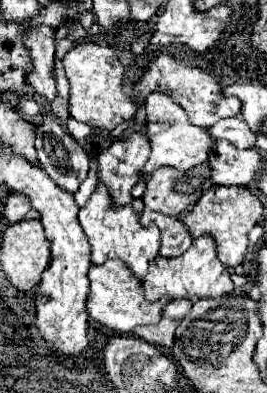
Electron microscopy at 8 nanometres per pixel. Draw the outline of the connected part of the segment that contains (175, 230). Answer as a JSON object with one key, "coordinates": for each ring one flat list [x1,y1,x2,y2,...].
{"coordinates":[[145,209,139,215,139,223,143,227,149,227,149,225,157,225,159,227,159,231,161,231,159,255,161,257,177,257,183,251,187,251,191,241,193,241,193,237,189,235,185,223,179,221,177,217,169,217,169,215]]}

